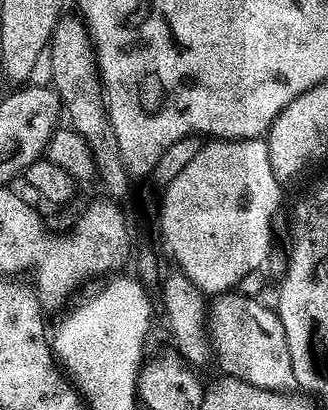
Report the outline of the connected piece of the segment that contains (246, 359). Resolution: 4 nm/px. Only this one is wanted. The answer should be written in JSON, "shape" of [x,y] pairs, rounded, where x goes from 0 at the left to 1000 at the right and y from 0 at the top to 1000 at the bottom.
{"shape":[[[732,712],[665,717],[631,756],[631,832],[646,871],[674,890],[677,915],[726,922],[753,937],[777,937],[796,951],[881,956],[905,941],[899,907],[887,907],[887,859],[875,859],[875,820],[829,744],[805,746],[796,732],[759,727]]]}

